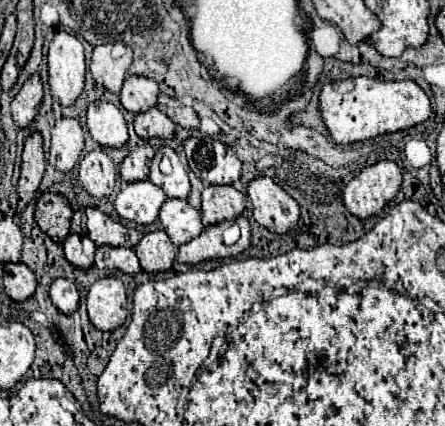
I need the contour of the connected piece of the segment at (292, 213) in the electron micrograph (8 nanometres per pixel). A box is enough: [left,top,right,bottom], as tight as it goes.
[246,176,300,234]

